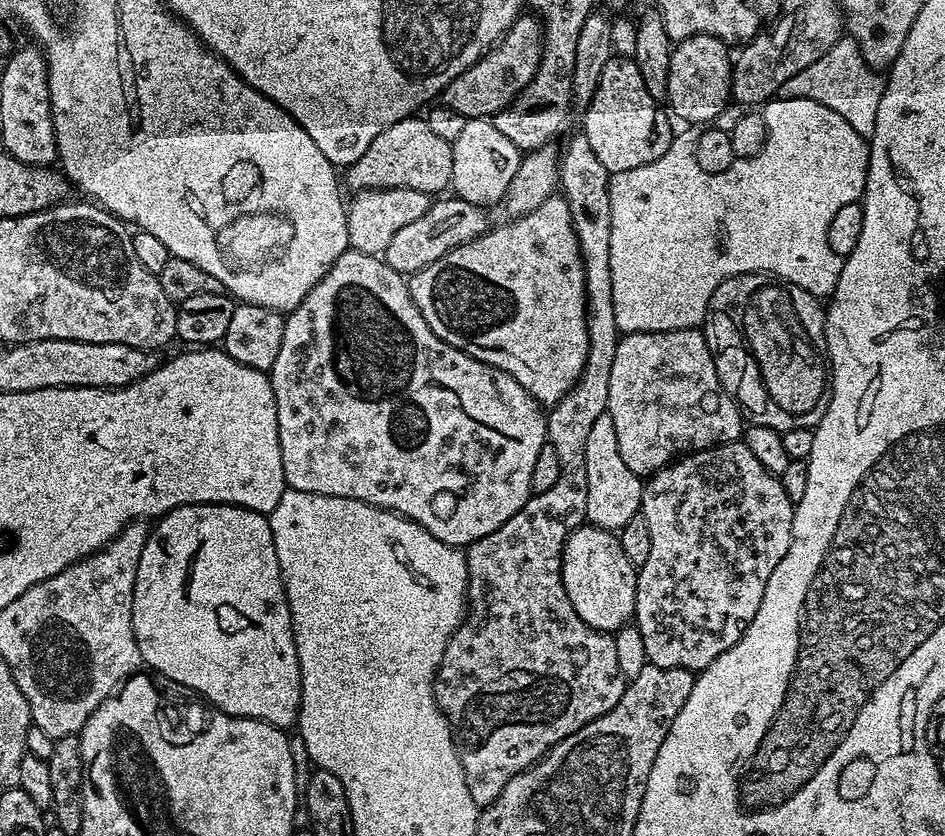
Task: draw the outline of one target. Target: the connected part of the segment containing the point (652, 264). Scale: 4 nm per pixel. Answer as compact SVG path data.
M773 98L763 105L762 115L766 126L764 148L753 156L741 156L730 166L730 170L722 170L722 174L710 174L698 166L696 157L697 129L684 126L673 135L670 146L662 158L654 158L654 162L646 162L646 166L634 166L634 170L622 170L611 173L608 189L610 190L610 282L614 290L614 322L617 333L630 332L669 332L683 328L700 328L704 323L704 315L708 312L710 298L722 282L747 272L763 272L779 278L785 284L793 284L806 290L817 298L831 297L838 286L838 278L842 274L845 257L834 254L830 250L828 231L830 218L842 210L842 206L857 203L864 195L866 178L868 177L869 141L858 134L841 114L824 106L821 102L810 98Z

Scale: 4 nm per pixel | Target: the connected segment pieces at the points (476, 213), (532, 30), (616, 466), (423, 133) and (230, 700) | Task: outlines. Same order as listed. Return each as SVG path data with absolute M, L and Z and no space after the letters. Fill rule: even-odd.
M436 198L429 203L426 214L422 214L422 218L417 218L415 222L410 222L407 226L402 226L402 230L398 230L398 234L394 234L394 239L390 241L390 246L386 246L386 250L382 254L382 258L396 272L401 274L411 274L422 270L426 266L430 266L430 262L438 262L438 258L442 258L446 254L450 254L450 250L454 250L460 244L470 242L474 238L478 238L483 232L487 232L490 227L490 221L483 207L479 204L471 204L459 198L451 198L452 200L440 200L444 198Z
M532 12L521 13L500 40L484 53L482 59L448 83L440 95L440 102L457 110L465 119L495 116L533 80L540 65L542 48L543 25L539 17Z
M608 415L598 417L590 435L586 438L586 514L587 523L618 530L640 515L640 503L644 493L644 480L626 466L618 450L618 434L614 431L614 418Z
M415 115L394 122L390 130L382 130L382 134L366 146L366 154L362 154L358 162L347 165L345 172L348 173L345 176L343 173L342 180L347 187L348 184L352 187L353 193L371 188L405 188L440 194L451 185L453 170L452 141L438 138L438 134L431 132L427 119Z
M184 504L159 517L155 524L149 531L146 546L142 546L142 558L138 558L138 574L134 582L132 625L141 661L153 673L170 678L181 688L195 692L212 707L218 708L226 714L245 716L251 720L264 720L276 728L291 729L296 723L296 715L300 713L302 682L300 681L296 643L292 633L292 615L288 605L288 595L282 582L278 554L274 550L274 538L268 516L263 512L240 508L236 504Z

